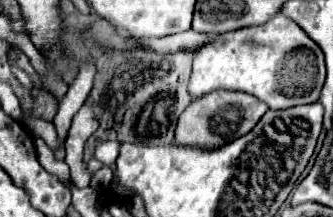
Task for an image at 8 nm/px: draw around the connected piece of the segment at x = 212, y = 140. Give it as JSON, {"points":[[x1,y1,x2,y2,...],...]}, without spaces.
{"points":[[216,90,210,92,198,100,194,100,178,118,176,130,174,130,174,144,178,146,190,146,200,150,216,150,222,148,236,138,248,134,256,122,264,116,266,104,256,100,250,94,232,92,232,90]]}

